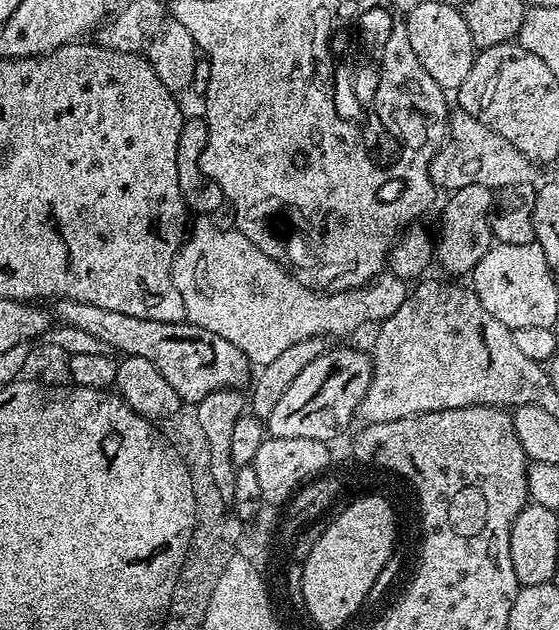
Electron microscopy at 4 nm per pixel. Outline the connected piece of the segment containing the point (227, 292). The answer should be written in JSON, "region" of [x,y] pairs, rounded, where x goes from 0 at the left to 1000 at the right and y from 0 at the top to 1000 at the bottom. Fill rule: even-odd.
{"region":[[[381,359],[333,376],[309,414],[309,443],[320,470],[327,470],[333,506],[399,533],[399,540],[413,540],[460,584],[485,578],[535,540],[631,530],[658,511],[691,511],[714,495],[714,483],[733,463],[726,443],[694,432],[657,454],[605,467],[551,460],[508,422],[463,400],[429,365],[386,365]]]}

